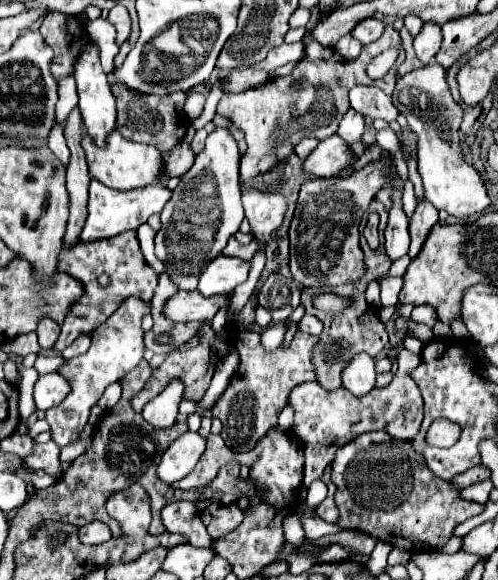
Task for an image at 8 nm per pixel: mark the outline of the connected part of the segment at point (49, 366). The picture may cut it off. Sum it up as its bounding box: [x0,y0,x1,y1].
[34,353,64,375]

